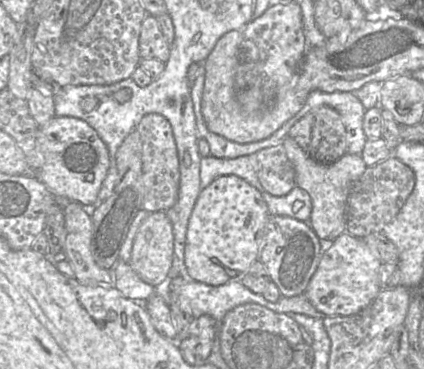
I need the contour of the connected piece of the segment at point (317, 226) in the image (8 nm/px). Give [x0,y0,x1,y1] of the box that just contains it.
[282,136,367,242]

